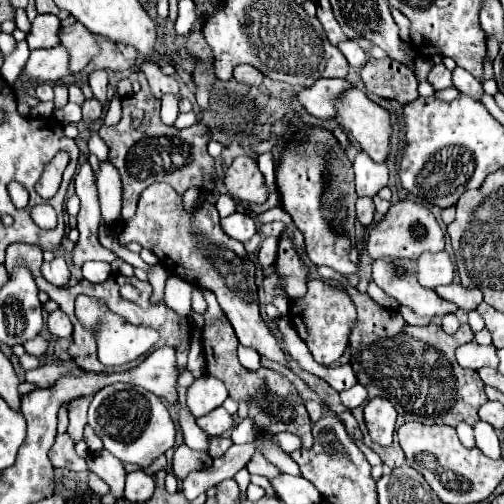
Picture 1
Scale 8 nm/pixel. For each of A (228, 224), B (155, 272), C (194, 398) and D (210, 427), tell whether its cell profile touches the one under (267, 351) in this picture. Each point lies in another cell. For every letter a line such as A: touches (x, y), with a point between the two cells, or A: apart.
A: touches (227, 234)
B: touches (164, 267)
C: apart
D: apart

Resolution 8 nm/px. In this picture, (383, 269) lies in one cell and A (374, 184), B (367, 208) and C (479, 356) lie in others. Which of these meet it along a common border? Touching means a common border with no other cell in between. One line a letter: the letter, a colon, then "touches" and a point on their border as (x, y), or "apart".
A: apart
B: apart
C: apart

